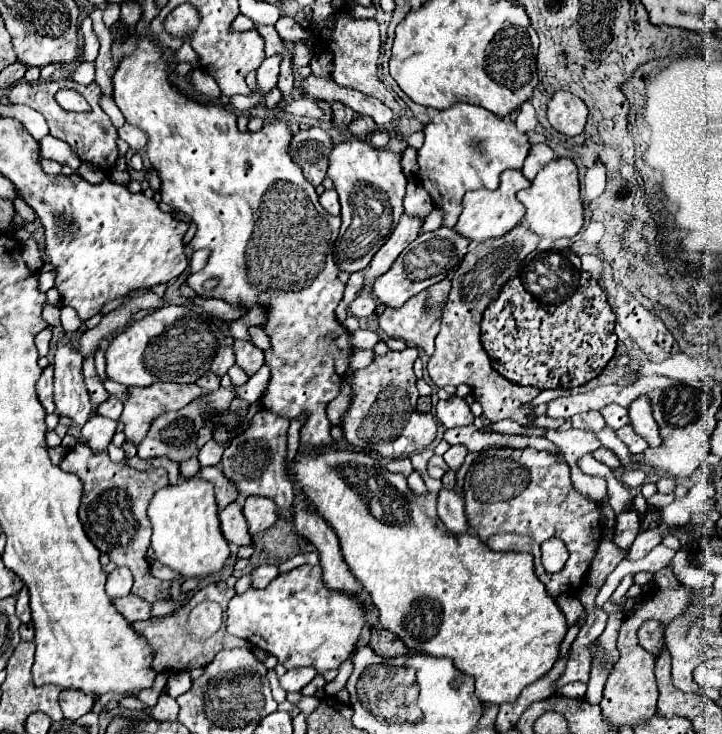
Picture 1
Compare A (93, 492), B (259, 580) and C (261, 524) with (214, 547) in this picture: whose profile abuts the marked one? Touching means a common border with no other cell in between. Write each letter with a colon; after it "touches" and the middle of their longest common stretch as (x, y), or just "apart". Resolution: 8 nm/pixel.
A: touches (147, 513)
B: apart
C: apart

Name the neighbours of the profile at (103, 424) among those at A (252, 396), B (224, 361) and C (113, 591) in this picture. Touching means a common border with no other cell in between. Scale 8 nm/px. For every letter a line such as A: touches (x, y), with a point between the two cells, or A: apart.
A: apart
B: apart
C: apart

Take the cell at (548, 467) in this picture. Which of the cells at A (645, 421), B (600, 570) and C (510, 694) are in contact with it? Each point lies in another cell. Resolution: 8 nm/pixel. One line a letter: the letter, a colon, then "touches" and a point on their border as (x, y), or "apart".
A: apart
B: touches (591, 562)
C: touches (517, 552)

